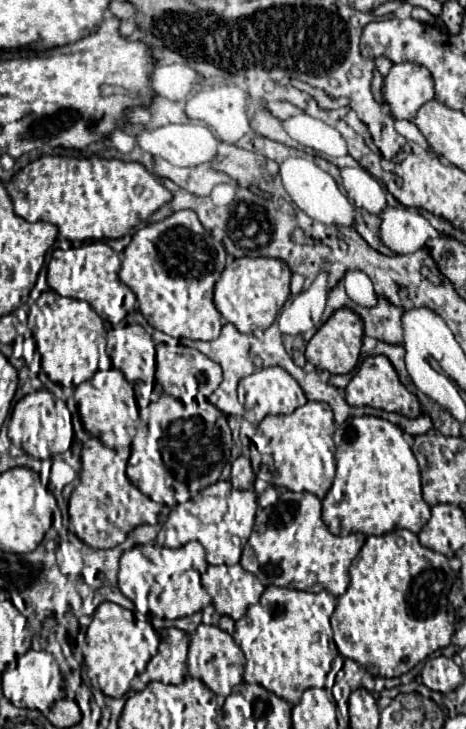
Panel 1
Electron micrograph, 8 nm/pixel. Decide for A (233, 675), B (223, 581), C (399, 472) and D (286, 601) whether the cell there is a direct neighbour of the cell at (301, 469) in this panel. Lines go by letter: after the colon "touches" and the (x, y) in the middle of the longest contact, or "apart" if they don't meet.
A: apart
B: apart
C: touches (334, 461)
D: apart

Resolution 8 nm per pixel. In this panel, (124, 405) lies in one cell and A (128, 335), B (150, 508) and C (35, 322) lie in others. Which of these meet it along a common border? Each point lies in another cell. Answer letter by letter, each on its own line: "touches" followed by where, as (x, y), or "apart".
A: touches (133, 386)
B: touches (110, 447)
C: touches (85, 379)

